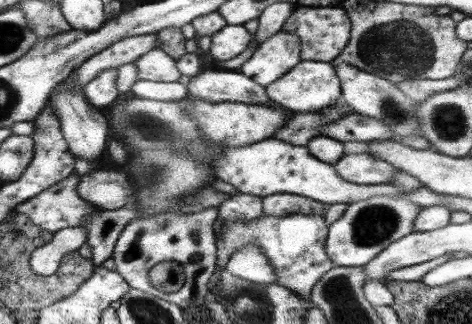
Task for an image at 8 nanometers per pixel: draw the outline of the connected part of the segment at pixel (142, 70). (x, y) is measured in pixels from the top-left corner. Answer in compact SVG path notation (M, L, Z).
M160 50L144 54L135 63L137 63L138 80L175 82L182 75L177 69L176 60Z

